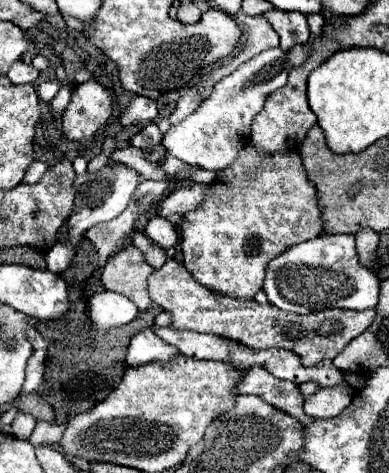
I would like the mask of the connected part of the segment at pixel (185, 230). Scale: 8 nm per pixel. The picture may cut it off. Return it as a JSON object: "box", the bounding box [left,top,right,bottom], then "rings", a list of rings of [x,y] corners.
{"box":[180,142,322,300],"rings":[[[248,142],[240,150],[240,156],[228,168],[224,168],[212,182],[212,196],[208,196],[208,200],[204,200],[200,208],[194,208],[192,212],[184,214],[180,230],[182,230],[180,246],[184,254],[184,268],[200,284],[214,292],[240,300],[250,300],[262,288],[264,268],[268,266],[268,262],[282,254],[284,250],[288,250],[290,246],[320,236],[322,218],[318,210],[316,188],[306,178],[298,152],[292,148],[264,156],[256,152],[256,148]]]}

